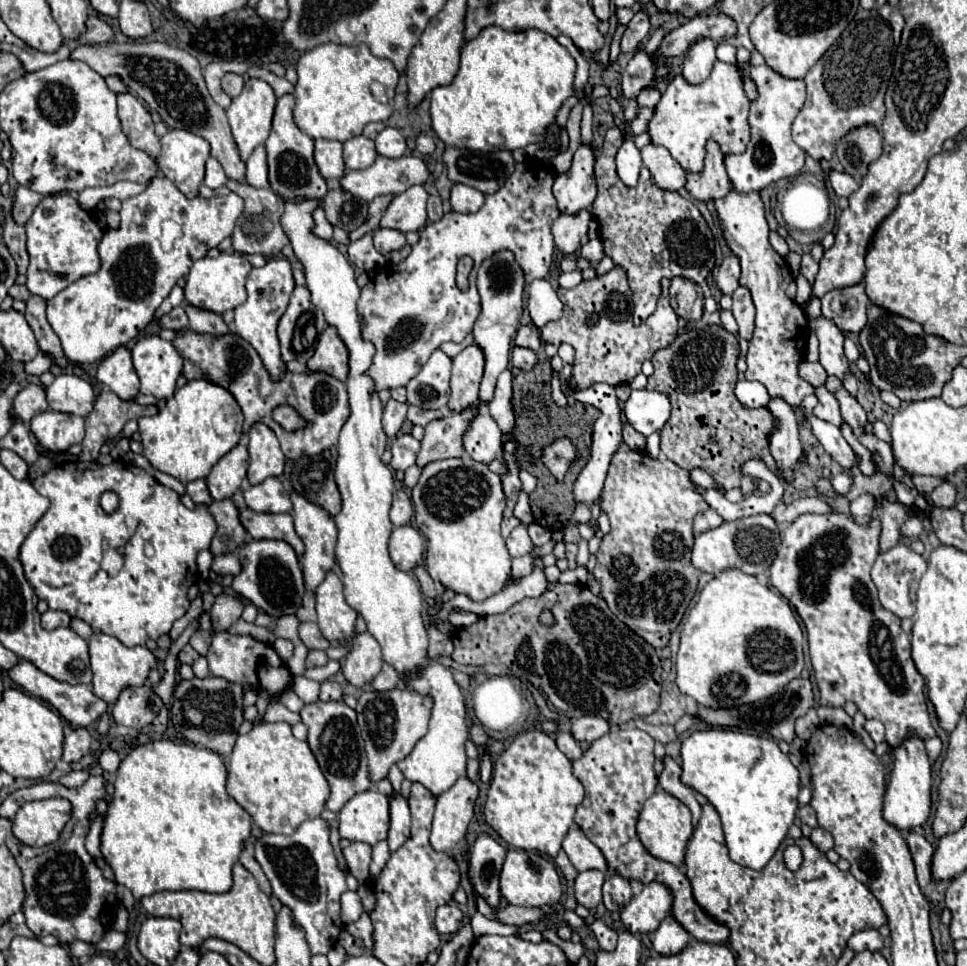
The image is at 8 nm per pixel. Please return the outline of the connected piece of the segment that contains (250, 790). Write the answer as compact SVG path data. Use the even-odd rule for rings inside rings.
M263 722L237 738L231 758L227 792L245 808L263 832L291 836L303 820L317 818L325 808L329 784L305 740L297 740L287 722Z

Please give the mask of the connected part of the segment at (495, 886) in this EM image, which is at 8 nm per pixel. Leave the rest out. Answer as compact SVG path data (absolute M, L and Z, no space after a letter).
M481 834L471 850L469 866L471 866L471 878L477 894L491 906L499 908L501 904L501 892L499 892L499 874L505 860L505 848L497 844L487 834Z

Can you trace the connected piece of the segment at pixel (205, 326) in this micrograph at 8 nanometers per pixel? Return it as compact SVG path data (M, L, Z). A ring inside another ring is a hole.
M185 306L185 312L189 316L189 330L199 332L199 334L209 334L209 336L225 336L231 334L229 326L223 322L219 314L199 310L193 306Z

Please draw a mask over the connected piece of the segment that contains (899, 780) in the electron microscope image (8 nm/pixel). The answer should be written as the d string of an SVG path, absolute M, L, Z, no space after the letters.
M909 736L893 750L893 770L885 792L883 816L889 824L905 832L923 826L929 818L929 810L931 810L931 762L925 752L923 740L917 736Z

